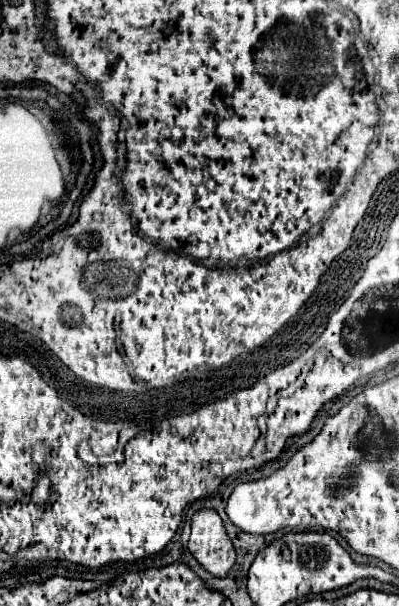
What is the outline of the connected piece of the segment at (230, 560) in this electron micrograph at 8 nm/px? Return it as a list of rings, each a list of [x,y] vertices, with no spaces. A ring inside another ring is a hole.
[[[200,509],[194,513],[188,549],[198,563],[216,577],[226,577],[236,561],[232,539],[222,517],[214,509]]]

